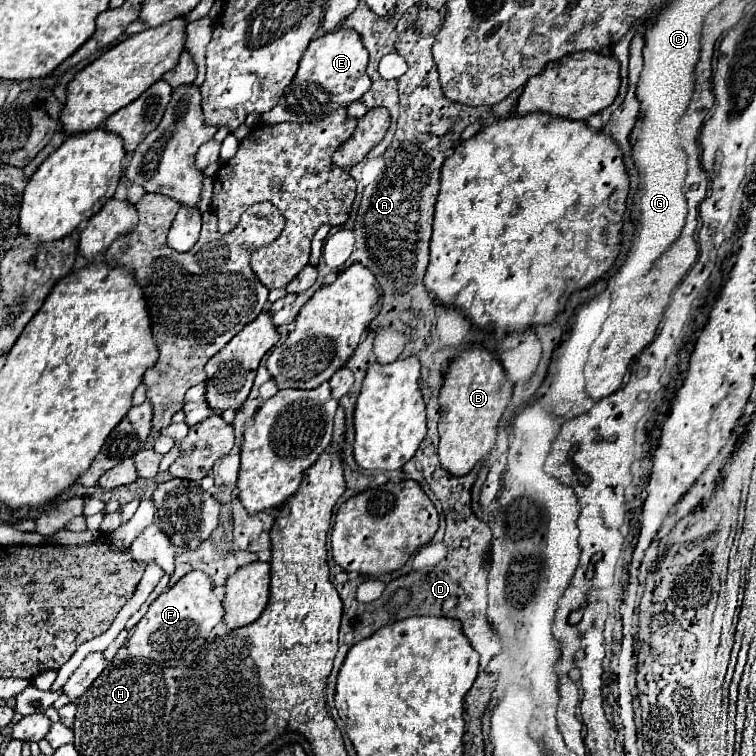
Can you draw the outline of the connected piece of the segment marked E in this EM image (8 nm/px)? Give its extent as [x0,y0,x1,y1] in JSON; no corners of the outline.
[261,29,371,127]

